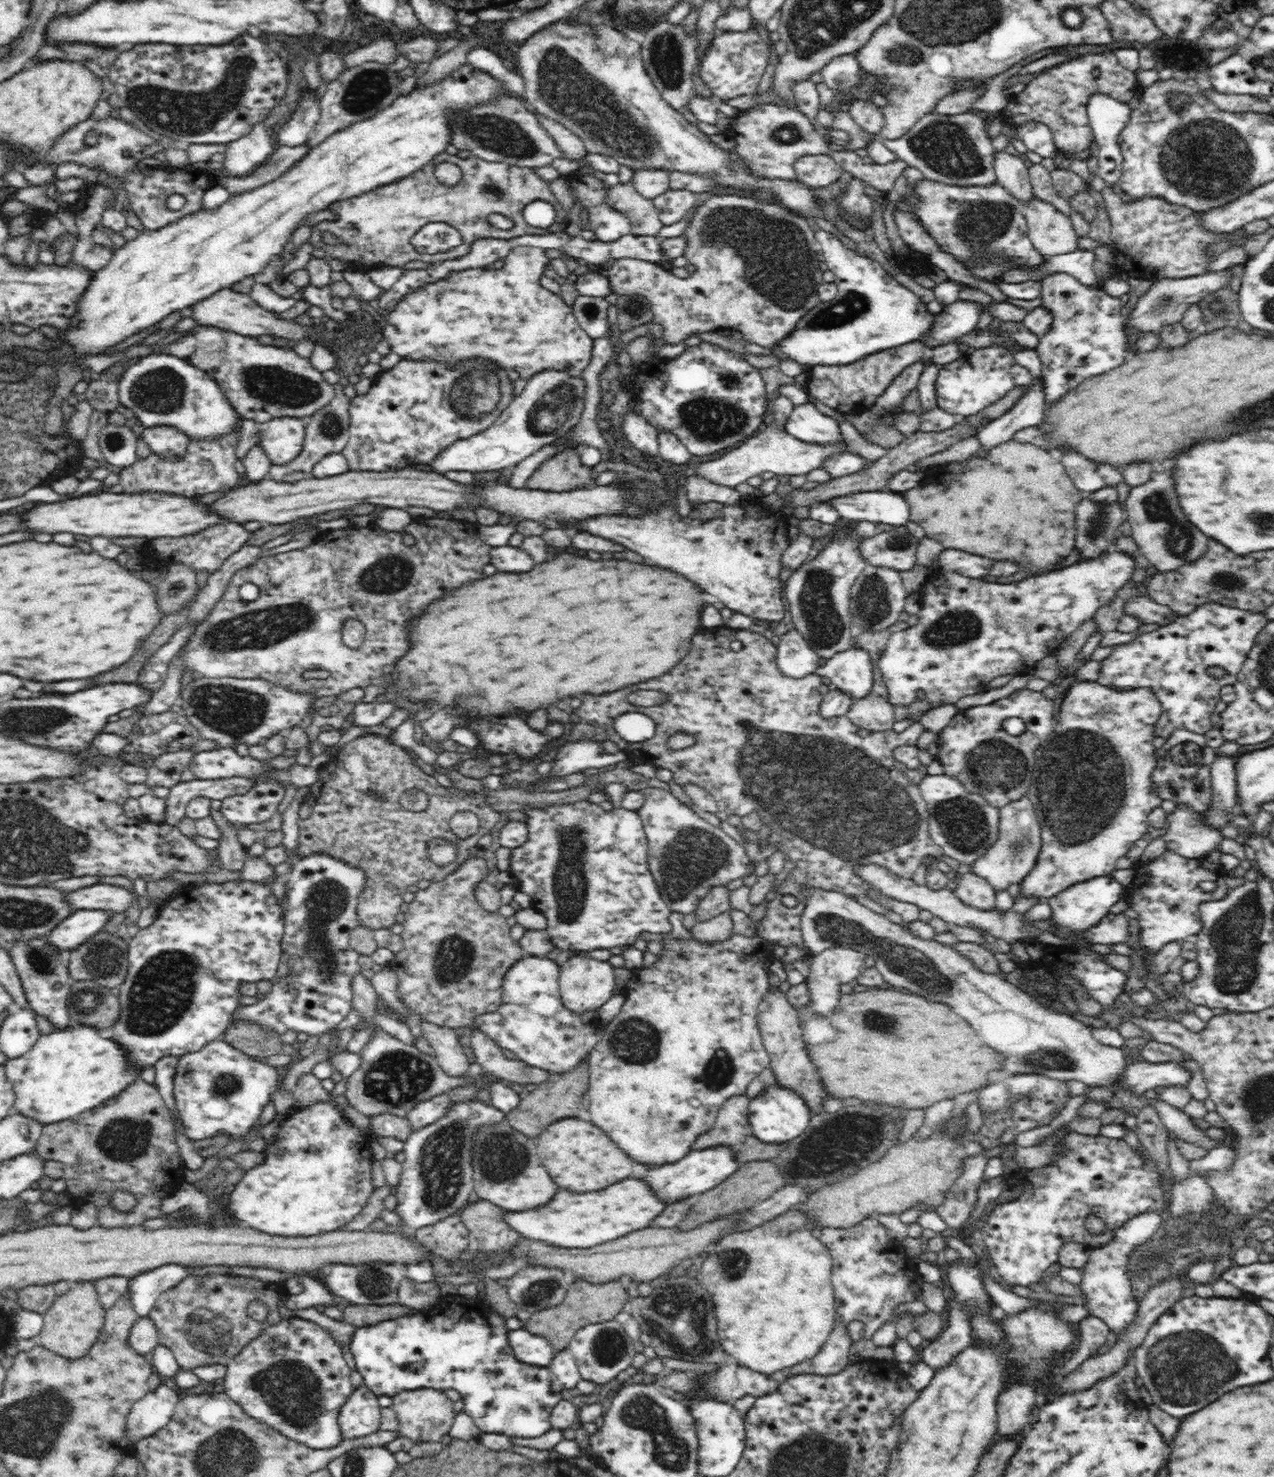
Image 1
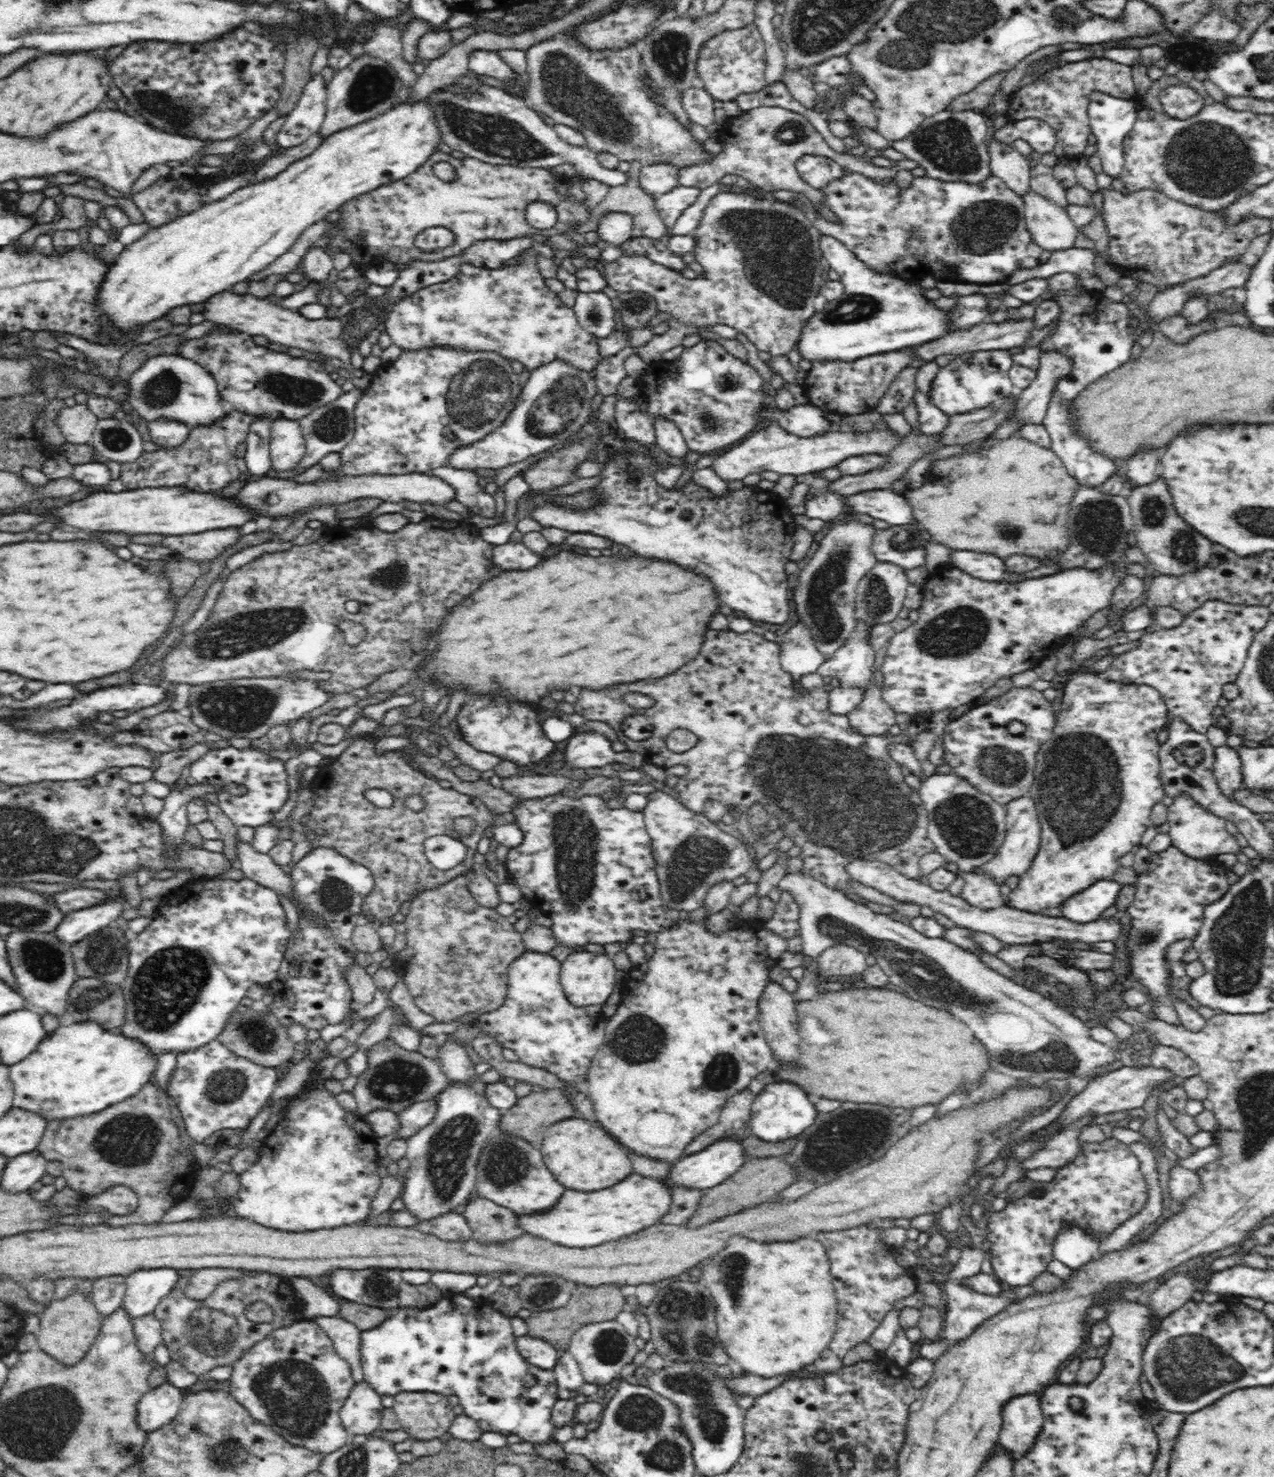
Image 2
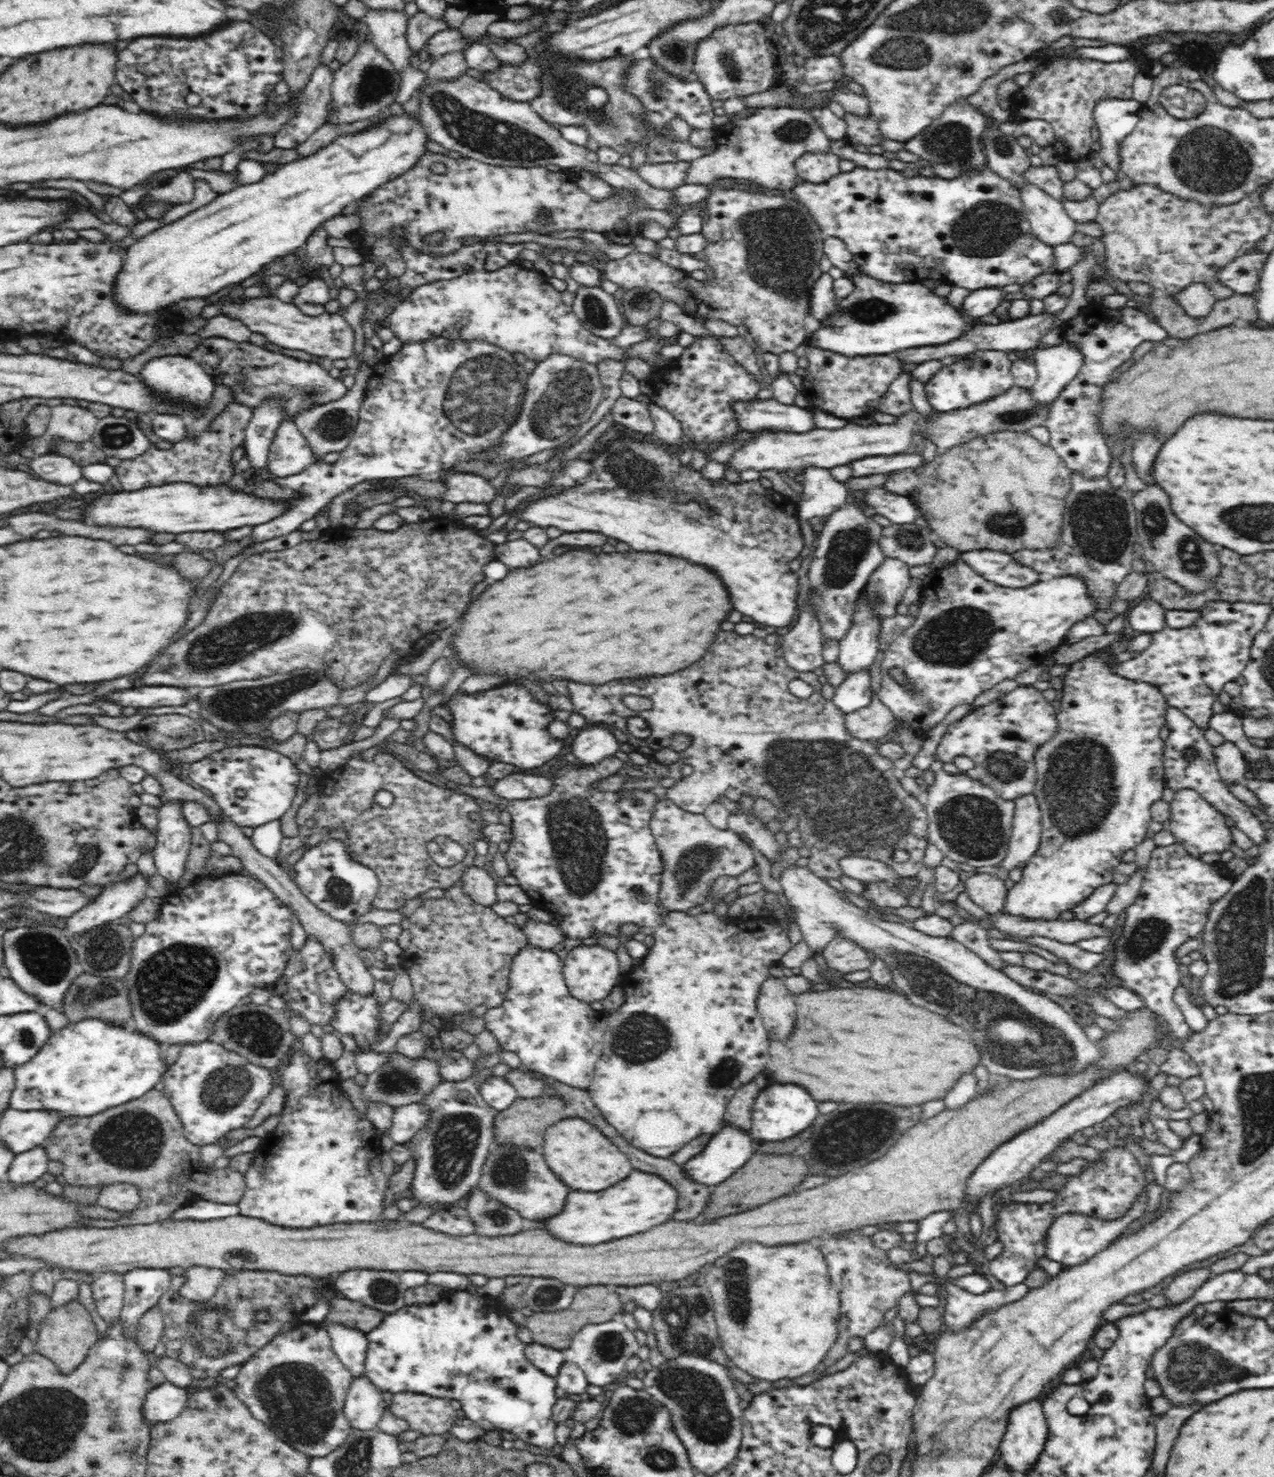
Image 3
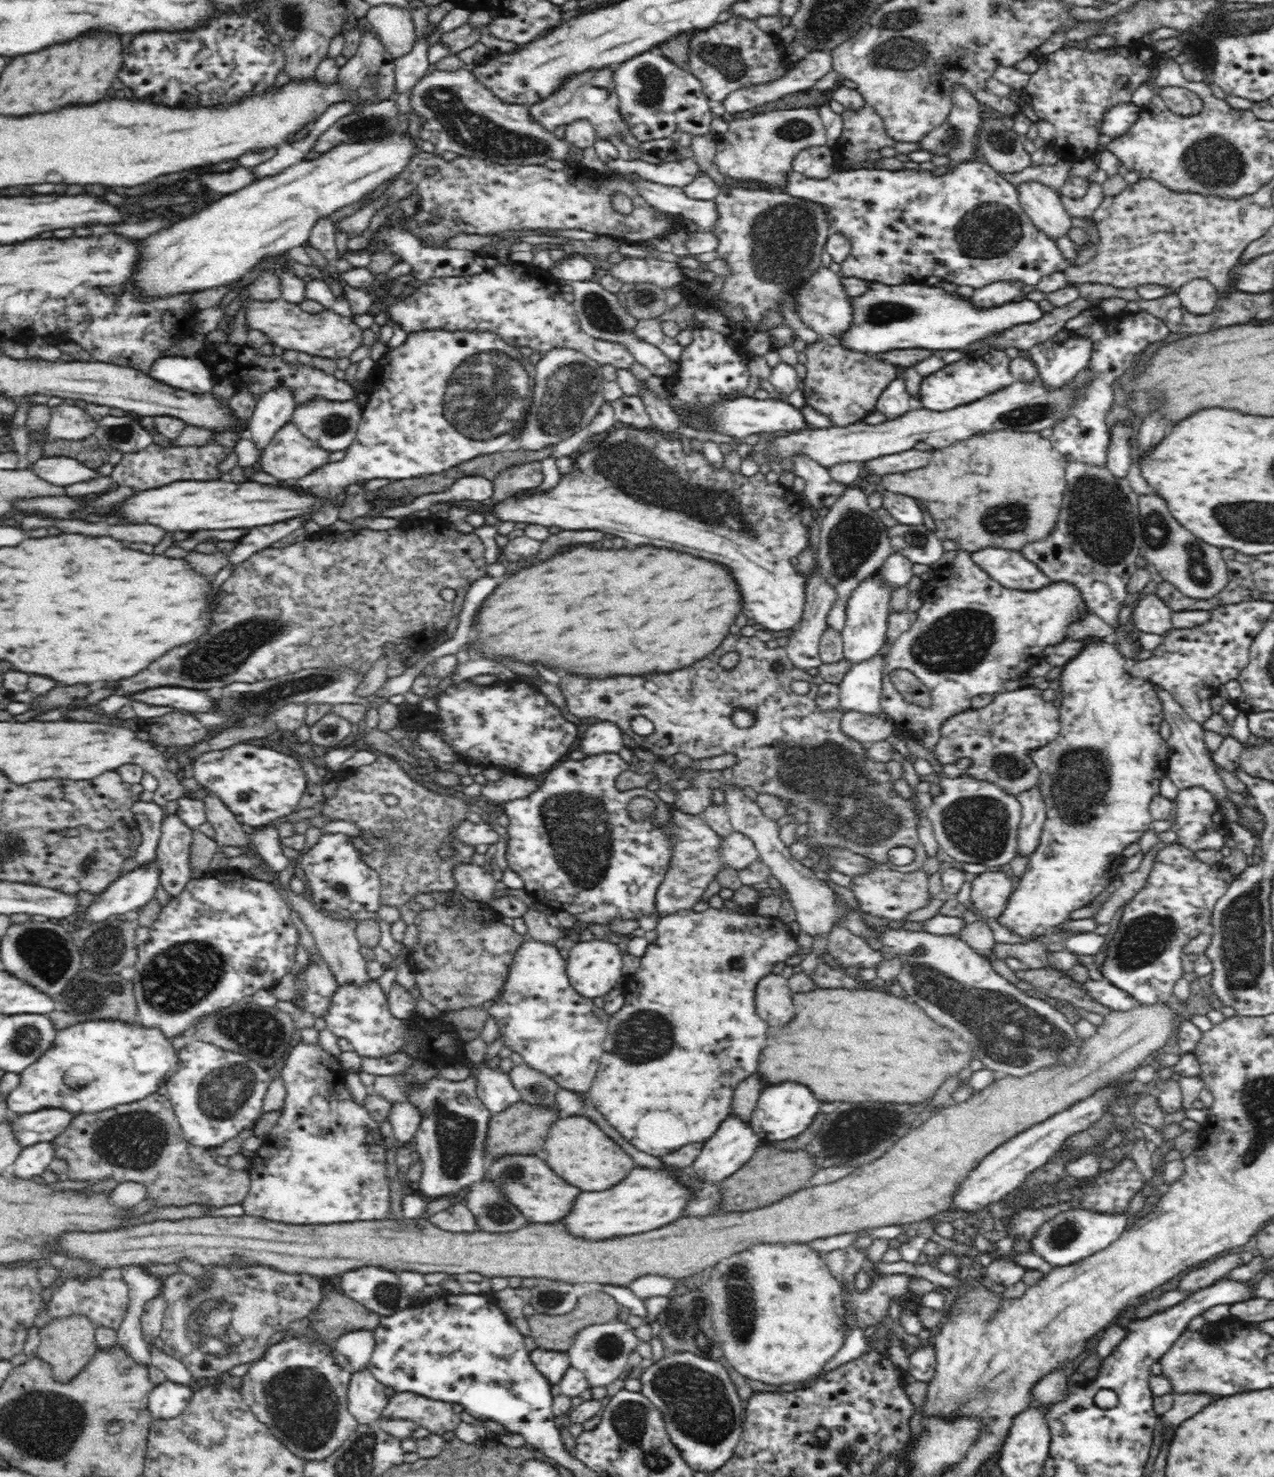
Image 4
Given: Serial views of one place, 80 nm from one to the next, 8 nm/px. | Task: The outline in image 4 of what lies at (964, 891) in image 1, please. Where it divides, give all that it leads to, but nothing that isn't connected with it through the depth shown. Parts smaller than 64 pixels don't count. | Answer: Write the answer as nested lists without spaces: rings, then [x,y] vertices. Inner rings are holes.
[[[985,871],[968,879],[971,900],[982,916],[998,918],[1013,894],[1014,882],[1000,872]]]

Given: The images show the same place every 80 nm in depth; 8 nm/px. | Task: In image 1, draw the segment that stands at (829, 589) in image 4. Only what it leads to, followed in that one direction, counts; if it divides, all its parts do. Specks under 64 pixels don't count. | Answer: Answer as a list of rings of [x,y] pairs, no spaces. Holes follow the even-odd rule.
[[[796,629],[781,636],[776,654],[778,670],[790,678],[801,679],[814,674],[820,660]]]

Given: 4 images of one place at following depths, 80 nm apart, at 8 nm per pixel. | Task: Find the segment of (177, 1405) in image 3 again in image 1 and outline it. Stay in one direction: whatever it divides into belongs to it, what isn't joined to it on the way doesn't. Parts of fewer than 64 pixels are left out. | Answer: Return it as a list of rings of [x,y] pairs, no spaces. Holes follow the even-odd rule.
[[[157,1384],[138,1402],[135,1402],[128,1416],[129,1442],[138,1444],[140,1440],[154,1435],[172,1420],[178,1394],[166,1385]]]

